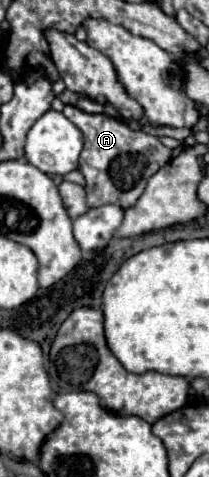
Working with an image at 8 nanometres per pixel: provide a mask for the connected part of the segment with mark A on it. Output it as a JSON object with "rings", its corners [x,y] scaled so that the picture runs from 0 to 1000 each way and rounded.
{"rings":[[[340,218],[311,222],[301,239],[397,281],[378,361],[407,369],[416,428],[435,436],[493,428],[560,428],[579,436],[636,432],[684,407],[703,377],[818,331],[818,314],[789,310],[742,285],[694,277],[636,277],[560,247],[531,247],[512,239],[426,239]]]}

